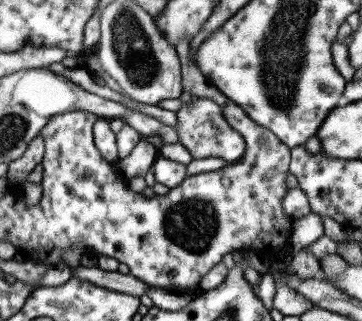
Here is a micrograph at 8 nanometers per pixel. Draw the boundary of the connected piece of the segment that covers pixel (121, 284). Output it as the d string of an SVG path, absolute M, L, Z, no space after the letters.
M78 265L74 267L74 276L80 280L86 280L94 286L110 289L114 292L126 293L130 296L140 298L140 295L146 294L146 291L152 286L148 286L146 282L134 278L129 274L123 275L118 271L105 271L96 267L83 267Z

